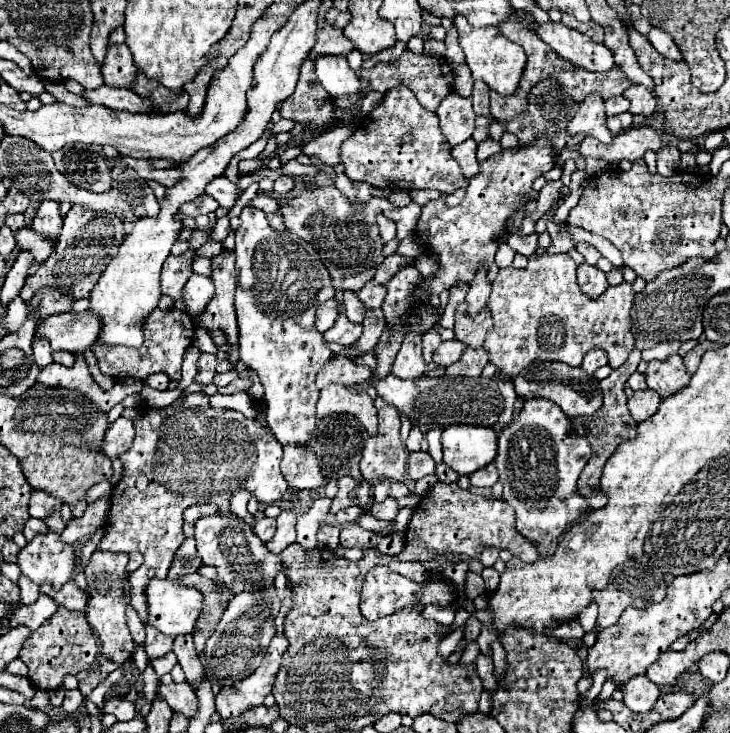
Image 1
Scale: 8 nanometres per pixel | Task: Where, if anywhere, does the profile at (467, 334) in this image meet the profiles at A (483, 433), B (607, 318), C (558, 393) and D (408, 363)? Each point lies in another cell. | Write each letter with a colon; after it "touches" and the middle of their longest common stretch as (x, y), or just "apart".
A: apart
B: touches (491, 325)
C: apart
D: apart

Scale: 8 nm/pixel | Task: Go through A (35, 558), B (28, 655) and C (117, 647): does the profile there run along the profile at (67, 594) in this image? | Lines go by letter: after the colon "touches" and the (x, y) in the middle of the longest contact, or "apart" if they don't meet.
A: touches (54, 588)
B: touches (71, 611)
C: touches (89, 602)

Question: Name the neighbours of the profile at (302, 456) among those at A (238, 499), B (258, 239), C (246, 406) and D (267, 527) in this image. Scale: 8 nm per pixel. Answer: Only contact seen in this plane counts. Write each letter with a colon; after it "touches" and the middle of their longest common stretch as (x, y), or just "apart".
A: apart
B: touches (297, 447)
C: apart
D: apart

